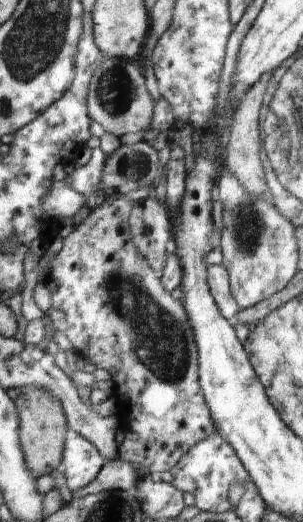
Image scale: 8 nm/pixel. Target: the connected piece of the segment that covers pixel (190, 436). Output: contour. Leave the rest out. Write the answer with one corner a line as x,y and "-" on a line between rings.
108,196
99,206
91,210
89,215
83,219
79,225
75,226
73,231
64,238
63,247
59,253
53,258
51,268
44,280
47,288
51,291
52,307
65,312
65,322
67,328
65,334
79,355
89,359
91,364
95,364
96,368
104,368
109,372
110,378
114,382
114,394
118,403
117,416
120,419
121,426
125,430
125,440
118,446
118,458
126,460
131,464
141,467
152,472
165,472
171,470
179,462
182,456
185,456
195,444
199,444
207,436
211,436
213,432
213,421
209,412
209,407
205,404
203,393
199,382
197,382
197,344
195,344
195,336
193,336
193,328
189,324
185,306
179,299
173,298
170,292
167,292
161,284
161,279
155,276
151,266
148,265
147,258
143,258
143,254
139,254
139,250
135,248
135,242
131,238
131,230
129,230
129,216
131,210
135,206
136,200
129,196

